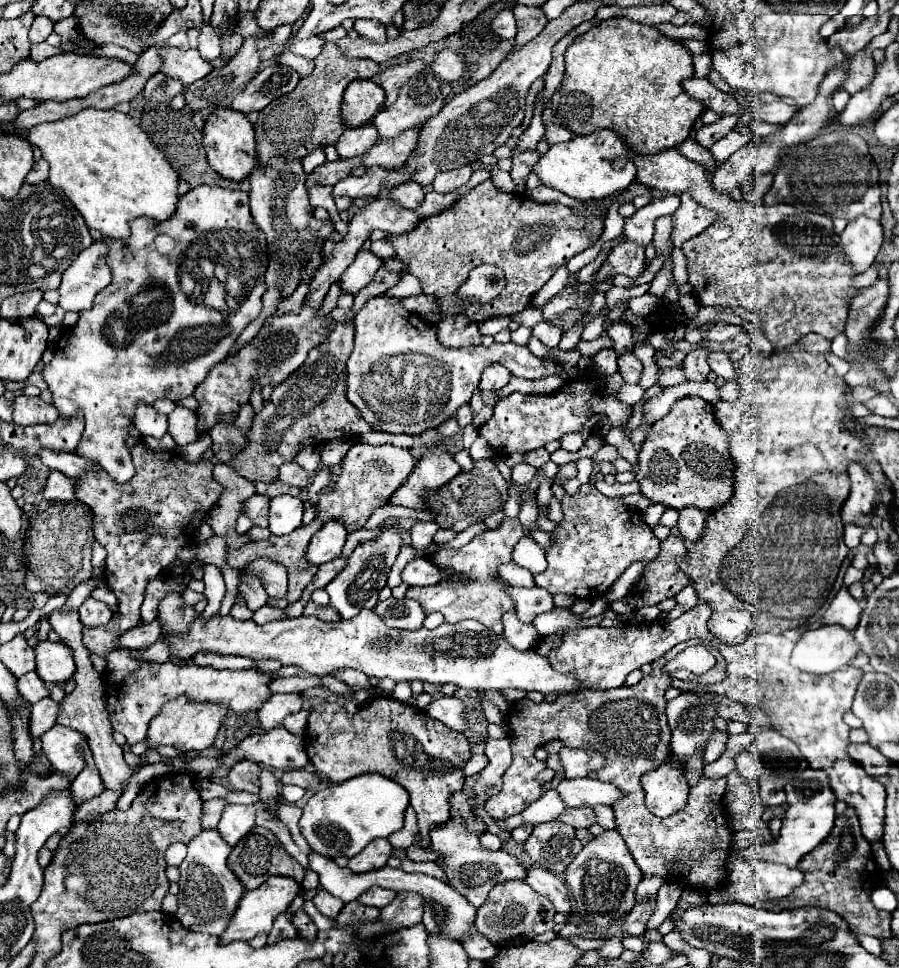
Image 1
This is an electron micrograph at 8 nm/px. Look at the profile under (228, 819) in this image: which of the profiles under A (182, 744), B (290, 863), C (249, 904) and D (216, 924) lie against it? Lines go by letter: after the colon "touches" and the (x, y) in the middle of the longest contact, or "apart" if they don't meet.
A: apart
B: touches (243, 836)
C: apart
D: touches (223, 838)

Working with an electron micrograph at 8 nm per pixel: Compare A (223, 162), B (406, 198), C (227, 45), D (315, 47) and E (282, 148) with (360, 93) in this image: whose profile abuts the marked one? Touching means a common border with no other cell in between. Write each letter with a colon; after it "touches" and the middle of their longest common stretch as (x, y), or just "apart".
A: apart
B: apart
C: apart
D: apart
E: touches (343, 95)

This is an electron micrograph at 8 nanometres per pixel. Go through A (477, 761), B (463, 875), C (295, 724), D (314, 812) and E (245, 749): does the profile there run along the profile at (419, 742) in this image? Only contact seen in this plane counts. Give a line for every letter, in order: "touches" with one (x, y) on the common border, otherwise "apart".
A: touches (461, 765)
B: touches (444, 820)
C: touches (306, 723)
D: touches (379, 774)
E: touches (305, 748)

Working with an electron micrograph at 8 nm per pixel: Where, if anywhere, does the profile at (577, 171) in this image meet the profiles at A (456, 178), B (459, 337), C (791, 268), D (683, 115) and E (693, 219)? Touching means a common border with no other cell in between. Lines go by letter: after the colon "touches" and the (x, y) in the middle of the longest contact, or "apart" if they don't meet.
A: apart
B: apart
C: touches (633, 164)
D: touches (606, 128)
E: apart

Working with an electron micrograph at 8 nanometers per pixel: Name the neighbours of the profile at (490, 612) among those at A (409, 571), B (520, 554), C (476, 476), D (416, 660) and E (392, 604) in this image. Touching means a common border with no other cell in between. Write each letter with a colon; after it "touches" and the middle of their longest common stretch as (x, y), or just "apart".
A: touches (428, 584)
B: touches (514, 547)
C: touches (497, 527)
D: touches (475, 620)
E: touches (417, 602)

